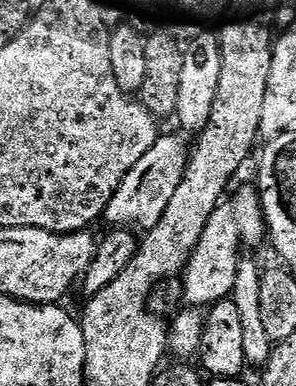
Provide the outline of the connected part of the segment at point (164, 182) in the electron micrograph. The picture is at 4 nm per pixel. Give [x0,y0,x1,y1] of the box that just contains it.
[104,137,192,231]

